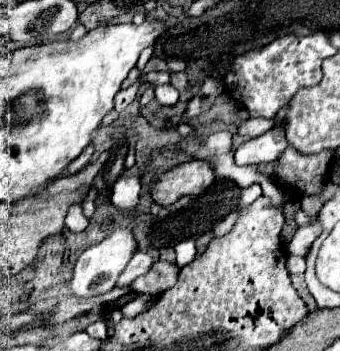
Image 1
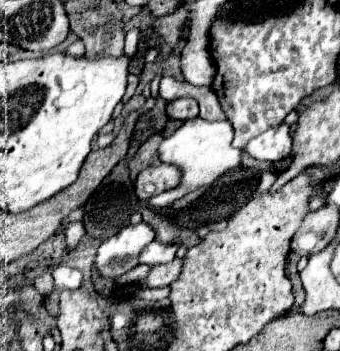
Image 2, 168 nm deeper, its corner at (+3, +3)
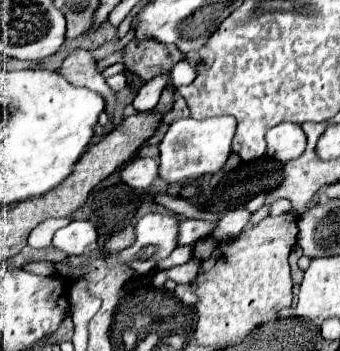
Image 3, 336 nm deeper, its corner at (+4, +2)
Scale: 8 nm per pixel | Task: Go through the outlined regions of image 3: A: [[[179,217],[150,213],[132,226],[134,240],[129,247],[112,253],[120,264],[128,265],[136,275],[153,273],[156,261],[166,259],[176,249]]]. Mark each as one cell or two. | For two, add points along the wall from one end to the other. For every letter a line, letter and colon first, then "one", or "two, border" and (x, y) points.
A: one

